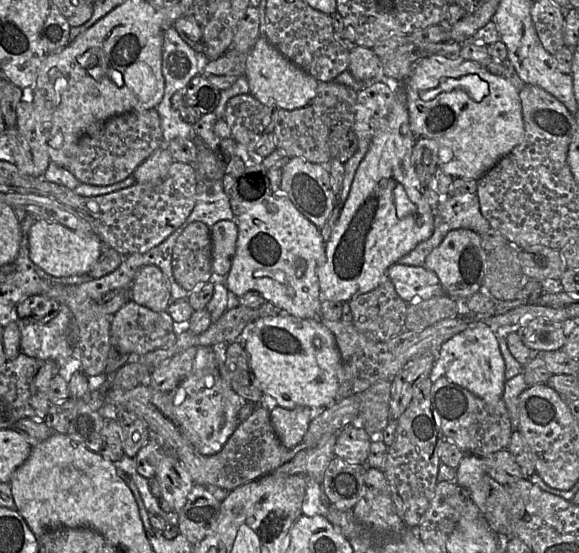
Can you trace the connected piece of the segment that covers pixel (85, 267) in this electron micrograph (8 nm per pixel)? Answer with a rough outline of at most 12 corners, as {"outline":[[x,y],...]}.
{"outline":[[57,222],[29,230],[31,261],[54,277],[89,274],[95,234]]}

